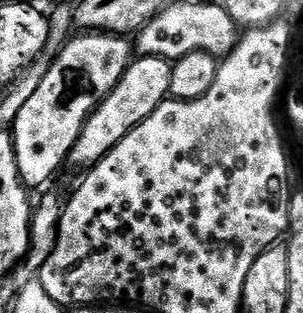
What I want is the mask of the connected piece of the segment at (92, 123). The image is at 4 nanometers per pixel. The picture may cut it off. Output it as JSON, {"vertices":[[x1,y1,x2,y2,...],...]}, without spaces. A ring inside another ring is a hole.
{"vertices":[[161,57,132,58,126,73,117,81,114,89,101,101,101,105,85,121,81,137,73,145,69,156,70,166,90,169,113,150,116,145,130,133,134,127,141,125,168,98,171,93,172,64]]}

